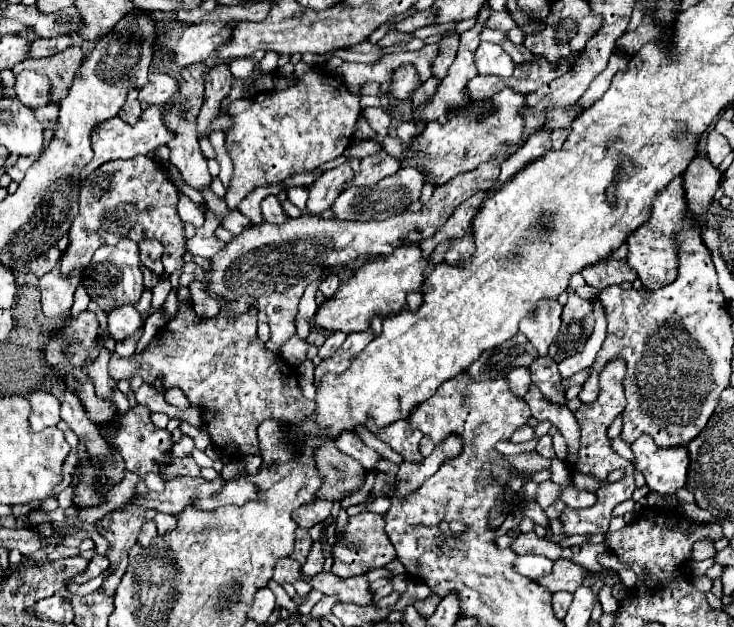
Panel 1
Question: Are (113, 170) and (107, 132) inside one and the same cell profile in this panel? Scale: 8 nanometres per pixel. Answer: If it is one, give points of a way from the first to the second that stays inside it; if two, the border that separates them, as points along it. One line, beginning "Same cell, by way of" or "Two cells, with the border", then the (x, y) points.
Two cells, with the border (82, 181), (92, 171), (95, 171), (100, 165), (108, 161), (116, 159), (126, 160), (136, 155), (146, 156)

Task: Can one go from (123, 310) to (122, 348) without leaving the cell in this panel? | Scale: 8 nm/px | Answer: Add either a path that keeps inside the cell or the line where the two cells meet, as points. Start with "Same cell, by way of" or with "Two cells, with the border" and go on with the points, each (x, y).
Two cells, with the border (116, 341), (123, 341), (126, 340), (128, 337), (134, 336), (137, 332), (139, 332), (139, 330), (143, 326)

